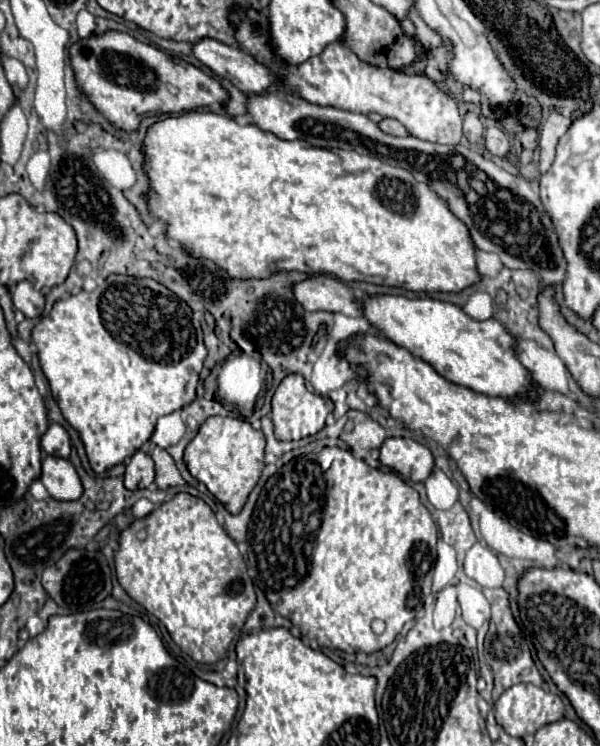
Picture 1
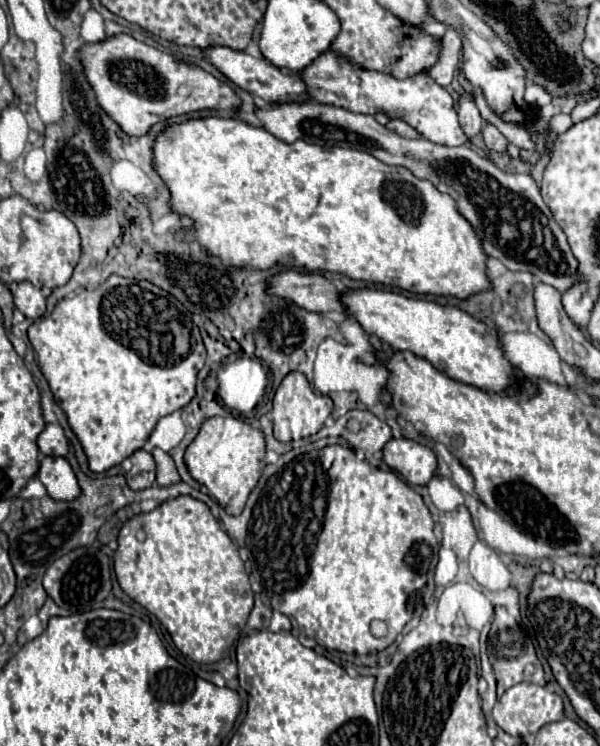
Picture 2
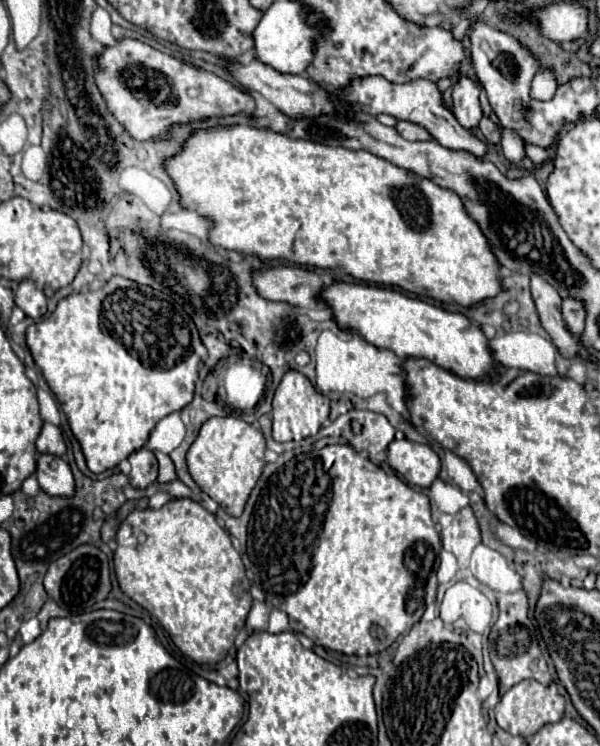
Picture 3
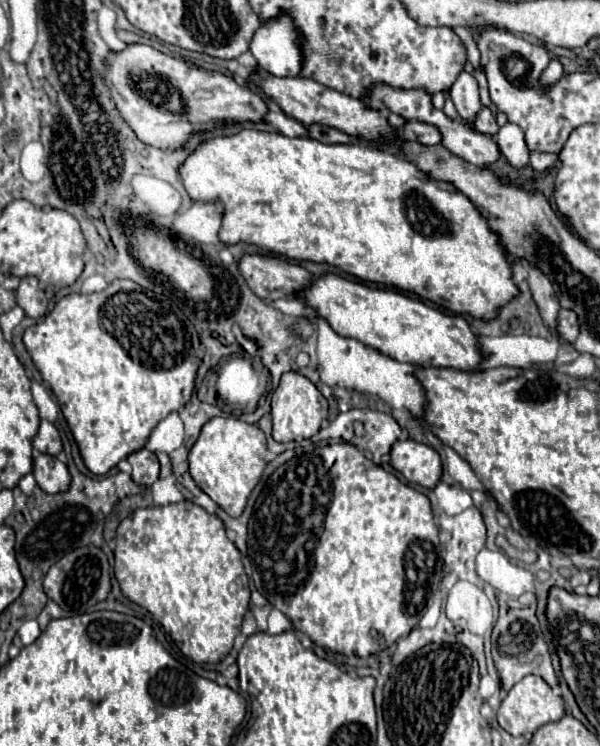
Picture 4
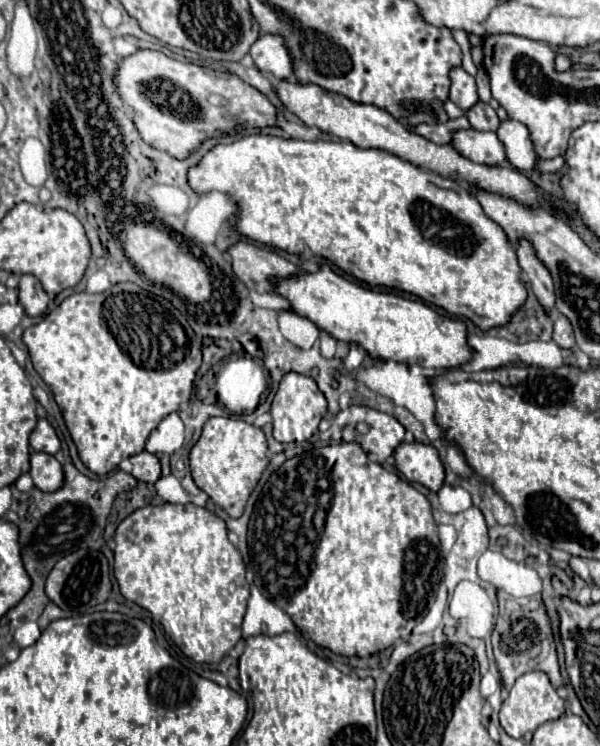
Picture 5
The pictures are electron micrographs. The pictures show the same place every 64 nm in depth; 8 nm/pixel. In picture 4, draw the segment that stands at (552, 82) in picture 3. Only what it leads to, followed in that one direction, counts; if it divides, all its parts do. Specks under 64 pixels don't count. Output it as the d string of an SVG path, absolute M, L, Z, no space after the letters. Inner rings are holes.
M552 58L552 62L548 64L548 68L544 70L542 80L544 80L544 82L552 82L552 80L558 80L562 74L564 74L564 66L562 66L562 62L560 62L558 58Z

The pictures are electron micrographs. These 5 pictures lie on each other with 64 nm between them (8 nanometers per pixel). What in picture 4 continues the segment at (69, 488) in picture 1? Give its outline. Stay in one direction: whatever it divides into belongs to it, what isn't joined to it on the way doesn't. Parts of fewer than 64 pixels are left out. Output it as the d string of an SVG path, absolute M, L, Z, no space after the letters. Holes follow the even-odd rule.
M36 454L34 456L34 470L32 470L36 484L52 494L52 492L64 492L68 488L68 468L62 462L56 462L56 458L48 454Z

